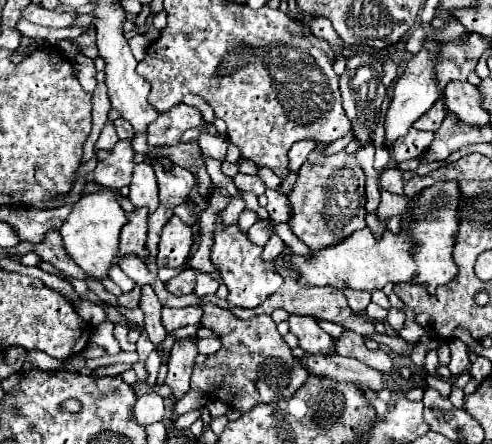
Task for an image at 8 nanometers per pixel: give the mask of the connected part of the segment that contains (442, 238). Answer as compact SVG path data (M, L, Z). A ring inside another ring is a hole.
M443 180L429 188L423 188L415 198L407 198L407 194L393 194L381 190L381 202L377 208L377 220L383 224L383 234L377 238L371 228L363 228L353 232L335 246L329 246L319 252L311 252L311 260L301 256L291 256L289 262L299 272L301 284L311 286L333 286L337 290L349 286L355 290L381 290L387 282L415 282L429 286L443 286L455 280L459 272L453 260L455 236L459 232L459 202L461 192L455 180ZM391 216L401 216L399 232L393 234L387 228L387 220Z

